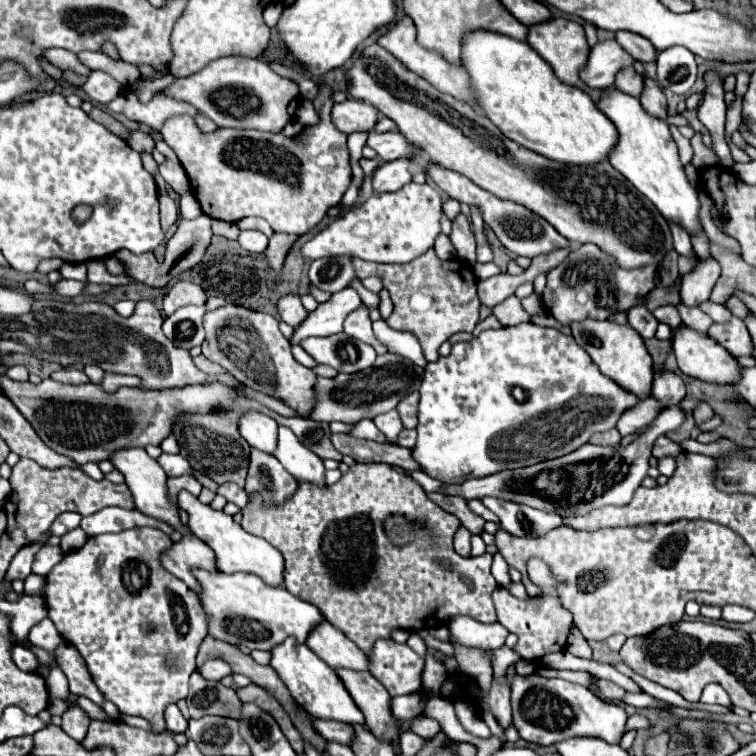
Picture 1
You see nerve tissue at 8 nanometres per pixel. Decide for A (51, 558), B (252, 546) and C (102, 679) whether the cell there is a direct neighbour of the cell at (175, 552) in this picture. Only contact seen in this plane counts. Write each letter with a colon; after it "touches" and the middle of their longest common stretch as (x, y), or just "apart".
A: apart
B: touches (207, 546)
C: touches (171, 572)

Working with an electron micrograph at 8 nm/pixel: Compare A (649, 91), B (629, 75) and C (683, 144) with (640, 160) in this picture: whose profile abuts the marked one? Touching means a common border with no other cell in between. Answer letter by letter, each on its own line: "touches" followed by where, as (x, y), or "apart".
A: touches (648, 112)
B: touches (626, 93)
C: touches (676, 145)

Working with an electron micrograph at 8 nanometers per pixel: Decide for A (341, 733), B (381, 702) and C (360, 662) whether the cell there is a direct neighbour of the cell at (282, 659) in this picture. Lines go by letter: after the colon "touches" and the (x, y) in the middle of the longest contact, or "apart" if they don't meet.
A: touches (329, 718)
B: touches (350, 696)
C: touches (319, 656)

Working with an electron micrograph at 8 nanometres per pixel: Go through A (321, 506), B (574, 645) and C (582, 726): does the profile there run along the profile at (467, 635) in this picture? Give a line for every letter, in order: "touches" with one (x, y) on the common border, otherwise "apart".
A: touches (473, 619)
B: apart
C: apart

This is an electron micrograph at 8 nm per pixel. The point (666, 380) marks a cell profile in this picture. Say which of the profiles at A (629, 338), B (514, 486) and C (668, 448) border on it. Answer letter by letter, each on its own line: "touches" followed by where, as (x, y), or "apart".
A: touches (651, 385)
B: touches (670, 406)
C: apart

